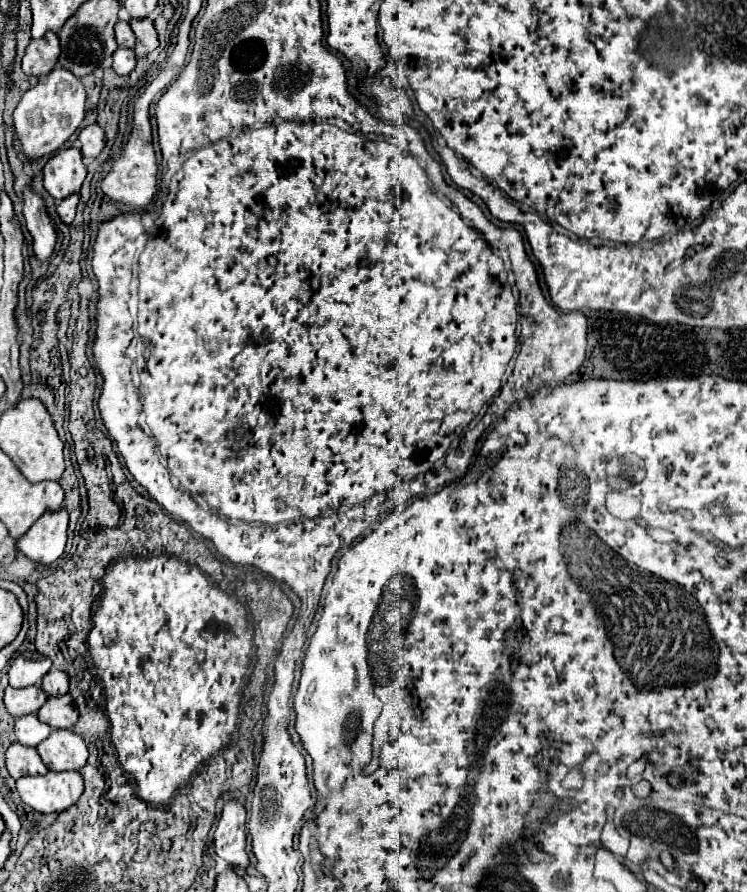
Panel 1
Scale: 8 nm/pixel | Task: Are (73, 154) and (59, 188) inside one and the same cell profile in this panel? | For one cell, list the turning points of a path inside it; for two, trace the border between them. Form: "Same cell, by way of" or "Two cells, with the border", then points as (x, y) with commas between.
Same cell, by way of (66, 171)

